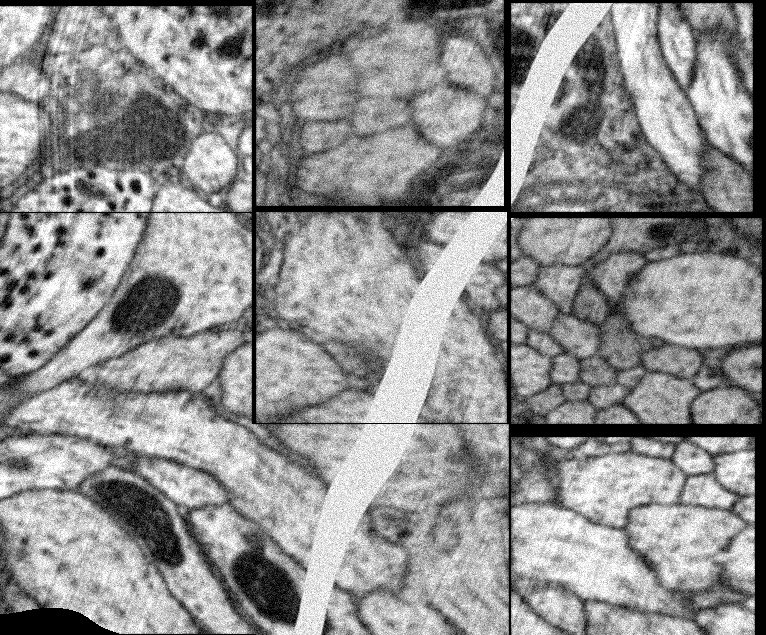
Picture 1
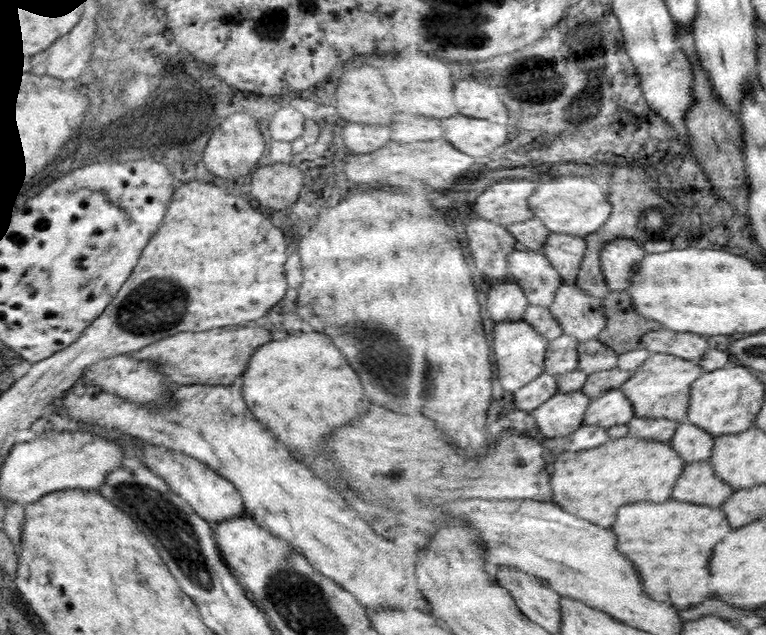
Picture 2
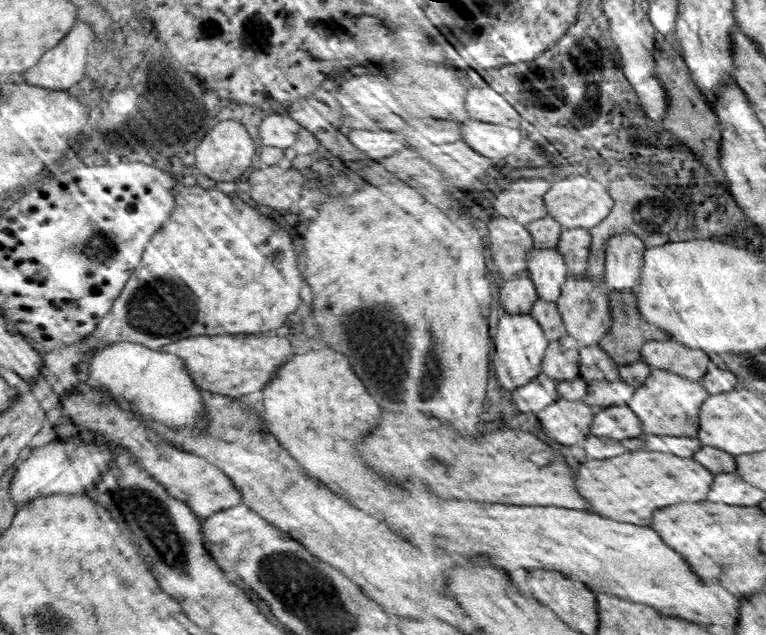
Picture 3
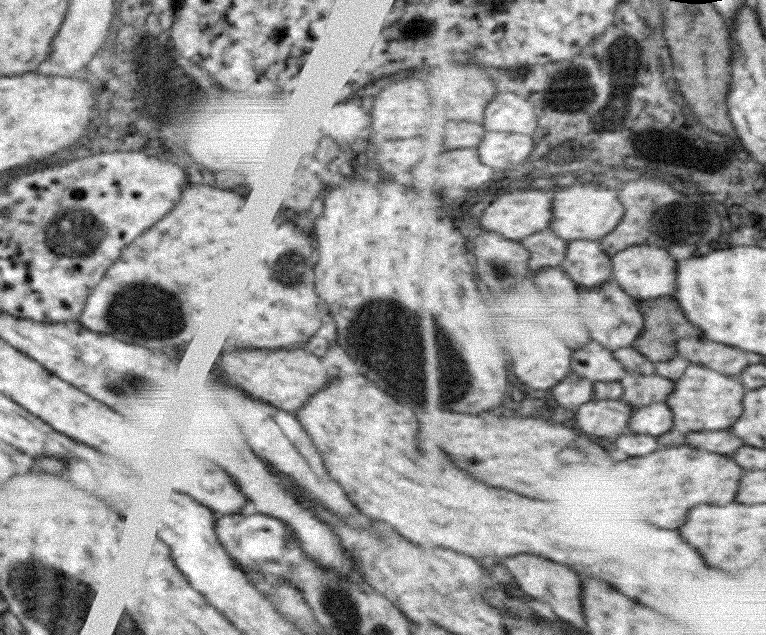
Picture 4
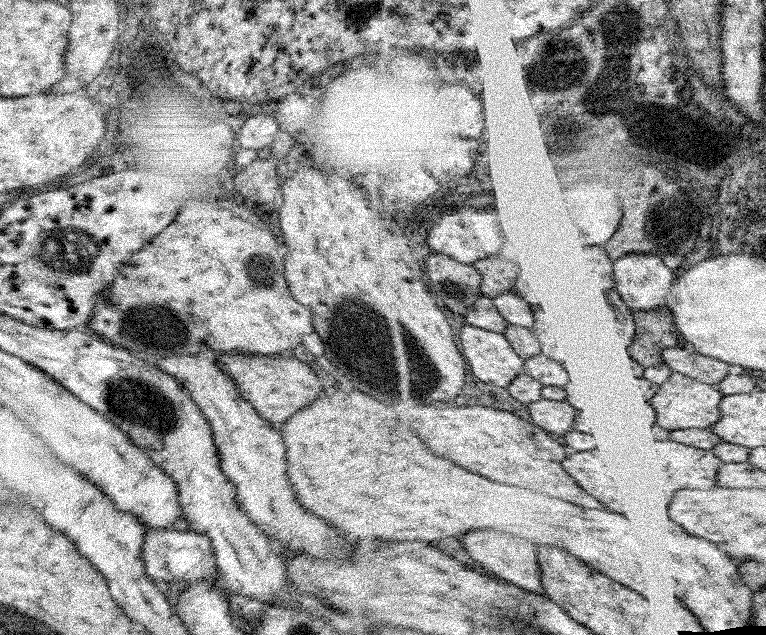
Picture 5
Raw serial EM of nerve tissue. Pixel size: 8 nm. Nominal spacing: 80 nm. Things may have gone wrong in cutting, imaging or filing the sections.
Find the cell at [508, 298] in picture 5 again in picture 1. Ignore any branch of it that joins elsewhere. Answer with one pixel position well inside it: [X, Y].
[528, 303]

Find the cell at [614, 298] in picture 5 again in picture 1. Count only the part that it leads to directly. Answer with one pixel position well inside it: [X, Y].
[582, 338]

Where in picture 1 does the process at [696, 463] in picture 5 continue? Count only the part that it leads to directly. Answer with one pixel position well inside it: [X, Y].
[607, 488]

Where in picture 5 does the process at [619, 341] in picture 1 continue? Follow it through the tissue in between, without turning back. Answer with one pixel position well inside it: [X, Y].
[655, 332]

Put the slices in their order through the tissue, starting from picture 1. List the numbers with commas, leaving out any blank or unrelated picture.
1, 2, 3, 4, 5

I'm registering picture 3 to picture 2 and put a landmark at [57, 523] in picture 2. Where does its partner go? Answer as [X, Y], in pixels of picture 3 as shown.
[42, 537]

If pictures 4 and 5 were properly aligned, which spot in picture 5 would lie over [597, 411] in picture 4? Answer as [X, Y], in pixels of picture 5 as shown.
[541, 409]

